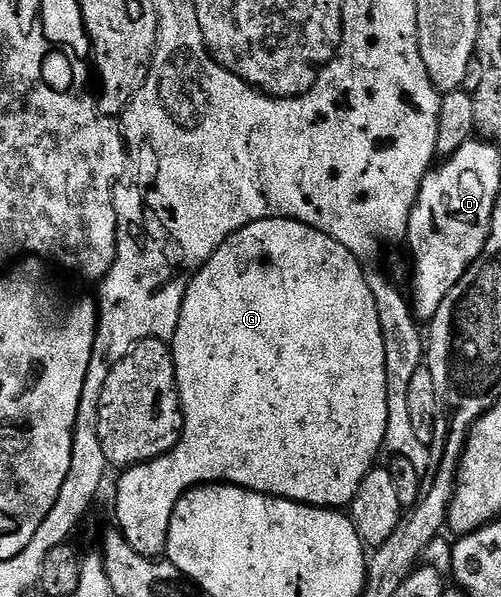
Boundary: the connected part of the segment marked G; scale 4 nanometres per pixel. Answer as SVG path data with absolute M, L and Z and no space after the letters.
M270 217L269 219L261 219L257 223L249 223L249 227L245 227L241 231L237 231L232 235L223 246L212 255L206 263L197 270L194 279L189 283L189 287L185 291L185 299L181 303L181 319L177 319L177 331L171 336L170 347L173 355L173 363L175 364L175 374L177 375L177 387L179 388L179 398L181 399L181 407L183 408L183 434L181 439L169 452L161 455L157 459L147 461L144 465L132 465L124 468L123 473L119 477L119 486L115 489L115 517L119 520L117 525L118 532L129 543L129 547L133 547L133 551L137 551L143 557L158 558L160 554L166 550L167 536L169 535L169 523L173 511L177 507L177 503L184 497L187 492L197 485L214 485L222 483L225 485L240 485L242 489L248 489L254 493L265 493L268 497L283 497L286 501L300 501L302 505L316 505L319 509L342 510L344 507L350 506L351 500L357 495L357 491L361 487L361 483L365 479L365 475L369 475L371 469L376 468L379 452L384 452L385 431L389 423L389 387L386 385L386 357L385 357L385 335L381 335L381 319L377 319L377 303L373 299L373 291L367 282L367 273L362 269L360 258L352 255L345 247L341 247L341 243L337 243L337 239L333 239L329 235L325 235L321 231L317 231L313 227L309 227L300 221L290 221L288 217Z

